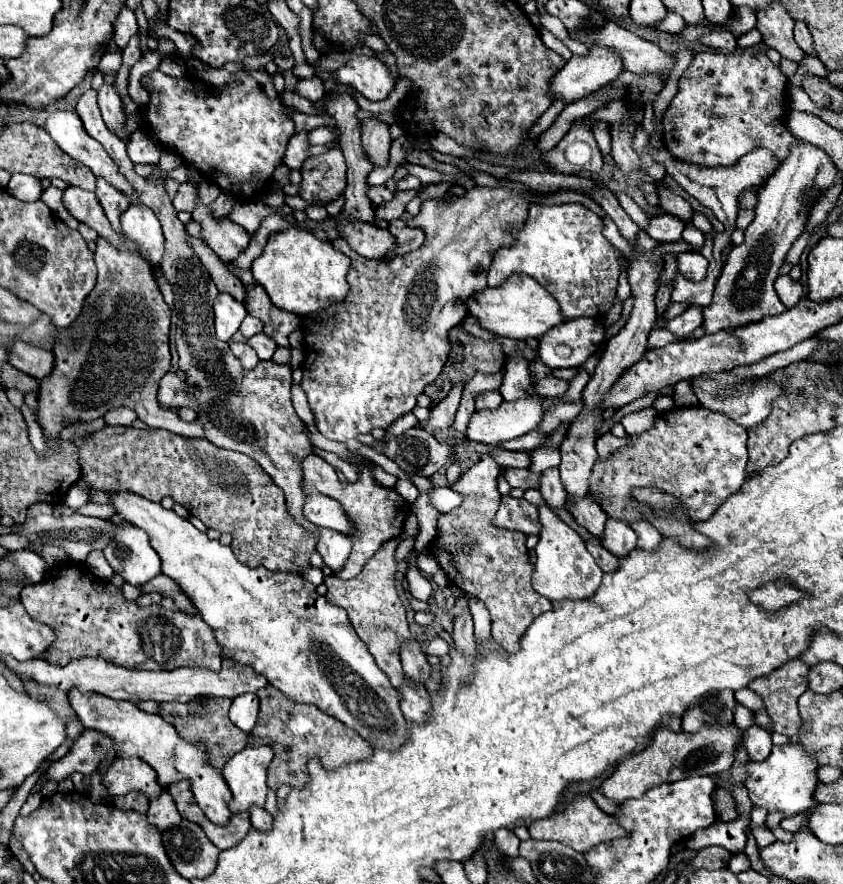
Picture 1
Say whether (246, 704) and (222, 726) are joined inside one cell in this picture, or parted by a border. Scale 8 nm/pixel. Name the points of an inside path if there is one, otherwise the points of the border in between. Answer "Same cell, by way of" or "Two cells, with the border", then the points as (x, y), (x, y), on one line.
Two cells, with the border (233, 700), (229, 712), (230, 719), (238, 729), (250, 735)

